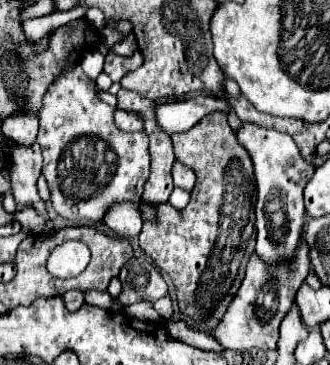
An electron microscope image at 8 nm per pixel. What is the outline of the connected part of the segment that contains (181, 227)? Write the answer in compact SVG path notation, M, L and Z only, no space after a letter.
M220 111L206 115L184 133L174 133L172 141L176 159L196 173L196 185L184 209L178 211L170 203L156 205L158 223L144 223L140 249L160 271L170 275L182 319L202 323L206 321L206 311L212 311L230 291L246 243L254 233L256 179L248 151L240 147L236 133Z

